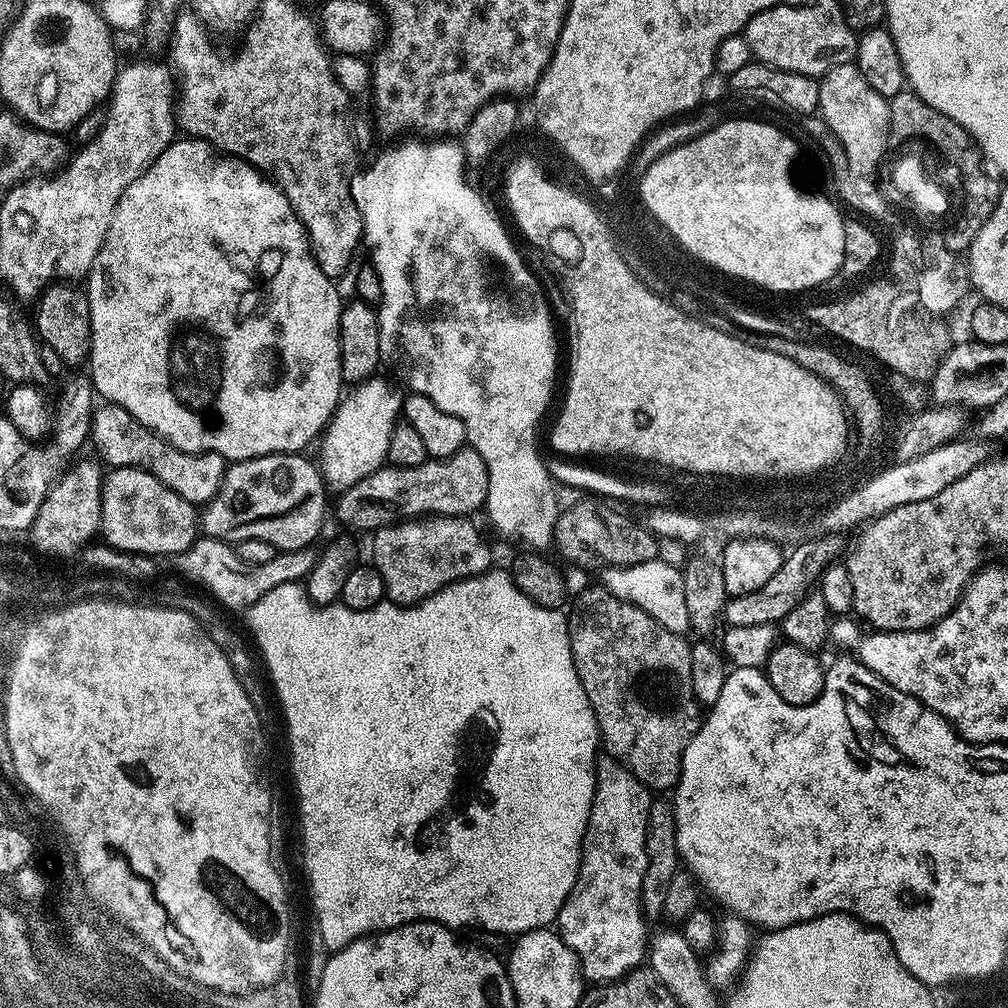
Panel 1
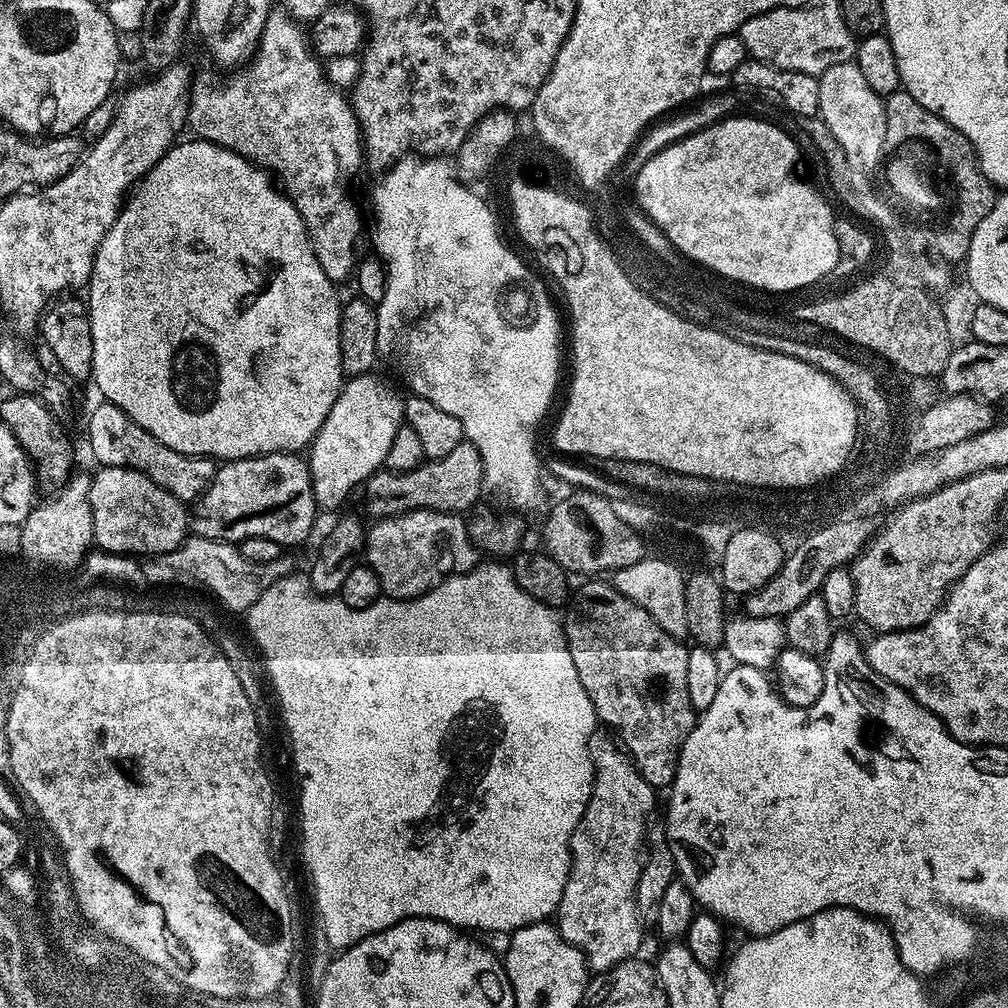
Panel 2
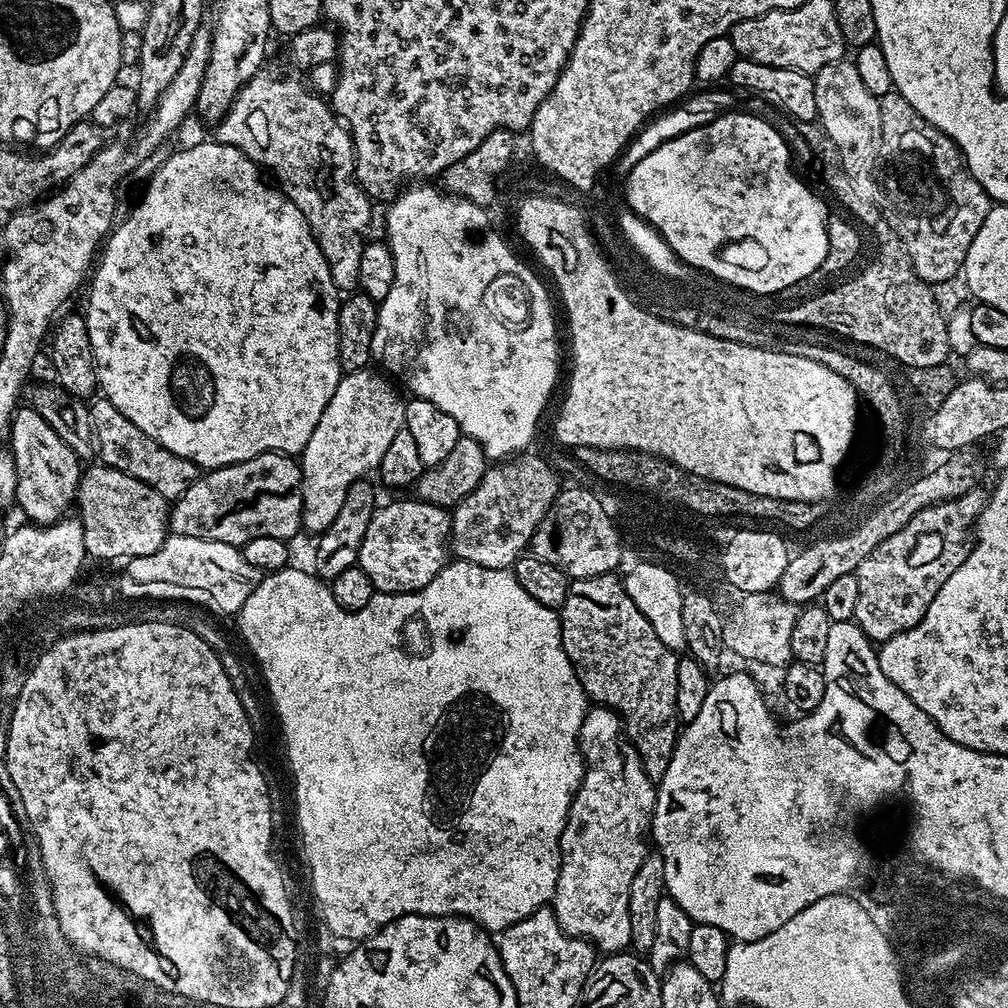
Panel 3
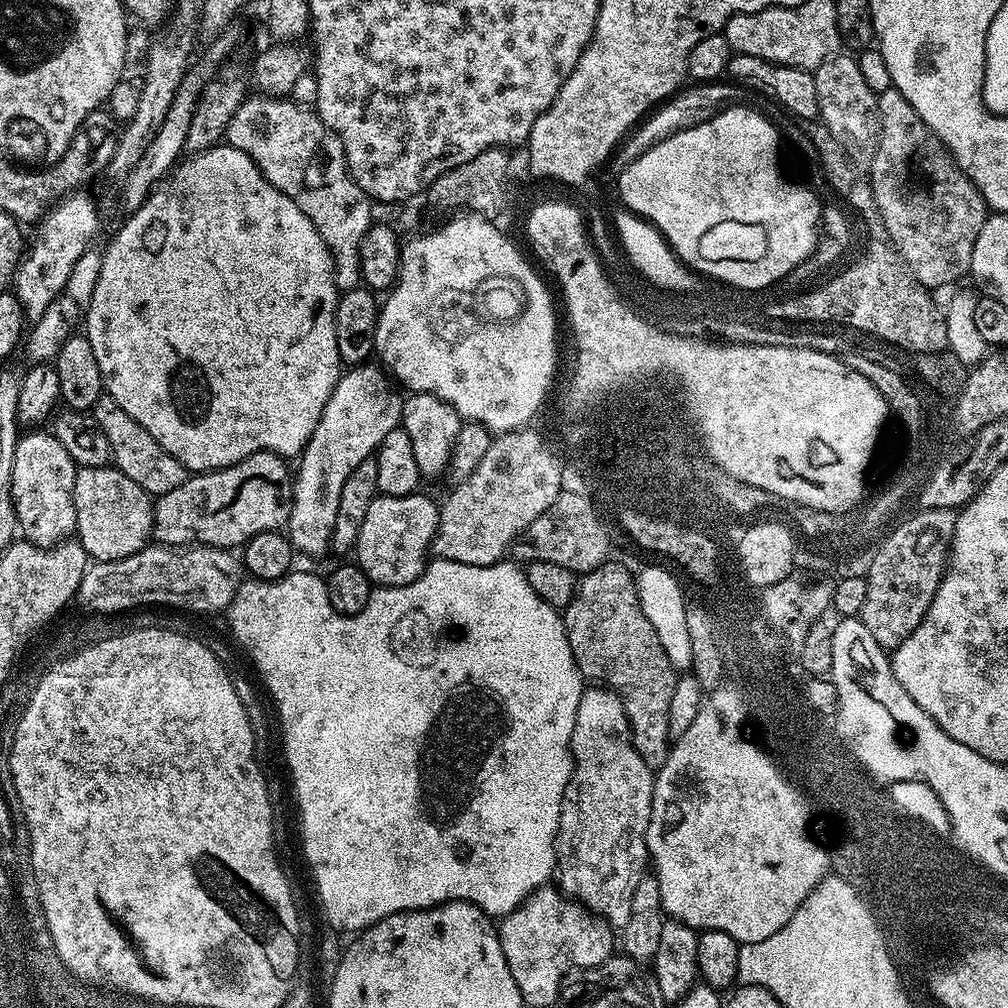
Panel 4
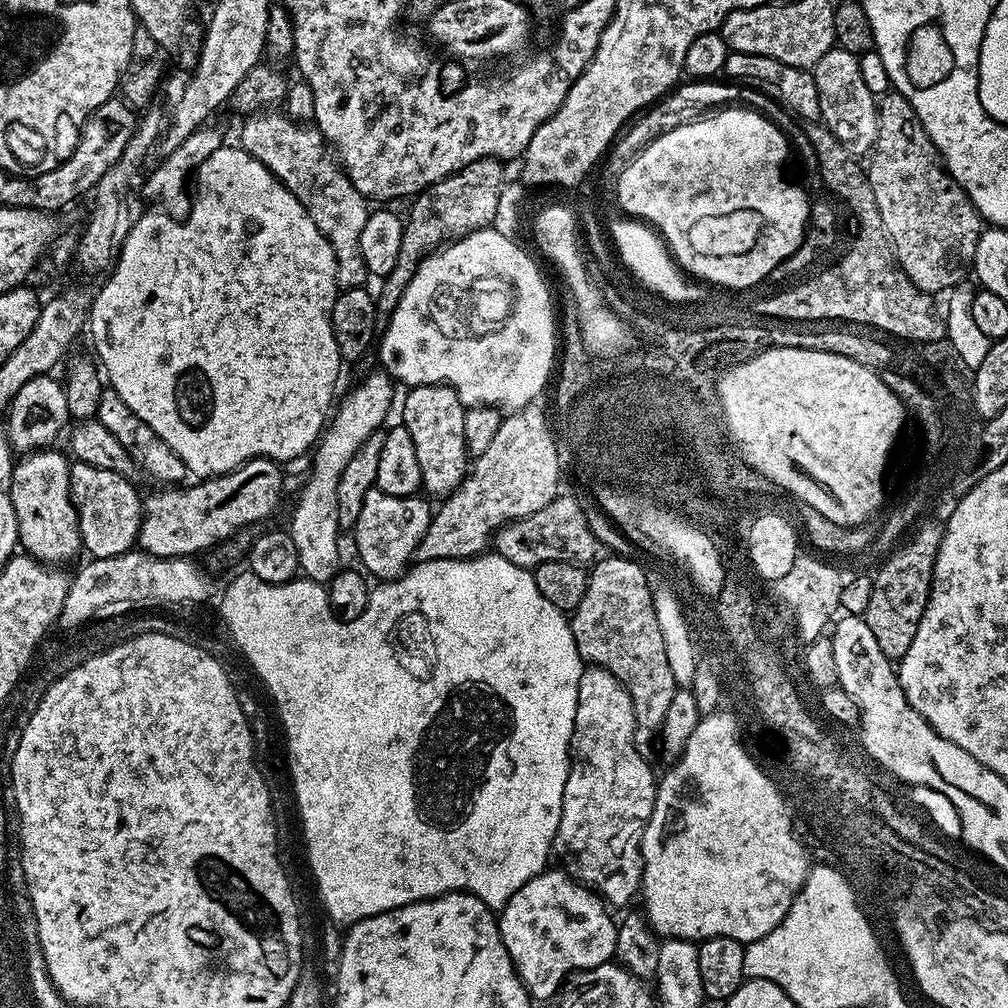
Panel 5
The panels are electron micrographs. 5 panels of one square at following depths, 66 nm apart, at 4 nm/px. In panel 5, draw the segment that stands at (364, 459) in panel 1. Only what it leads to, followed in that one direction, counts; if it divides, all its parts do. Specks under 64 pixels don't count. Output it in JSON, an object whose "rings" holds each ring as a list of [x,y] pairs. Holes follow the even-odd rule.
{"rings":[[[375,371],[343,398],[321,433],[312,452],[311,474],[300,492],[288,525],[294,546],[297,547],[300,572],[305,579],[316,583],[327,584],[342,566],[338,536],[342,532],[338,522],[338,482],[342,472],[350,458],[361,448],[362,442],[384,426],[382,424],[392,408],[394,381],[386,372]]]}

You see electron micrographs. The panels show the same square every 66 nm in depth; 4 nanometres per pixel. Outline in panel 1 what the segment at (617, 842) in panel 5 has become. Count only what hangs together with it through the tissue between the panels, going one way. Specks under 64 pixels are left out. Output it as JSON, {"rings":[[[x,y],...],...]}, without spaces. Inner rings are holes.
{"rings":[[[604,754],[597,759],[596,789],[584,835],[584,845],[580,851],[580,873],[554,921],[560,939],[576,956],[577,962],[580,963],[580,975],[589,985],[614,984],[645,963],[649,937],[646,932],[644,936],[646,916],[642,911],[640,895],[644,875],[648,869],[646,838],[648,811],[653,799],[650,789],[611,756]]]}

